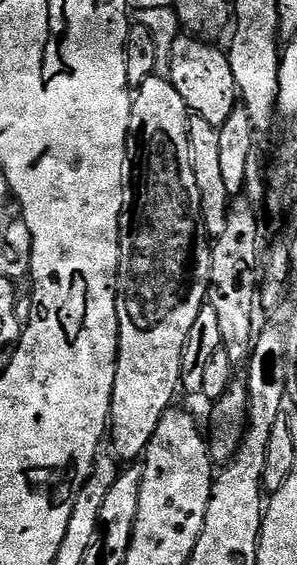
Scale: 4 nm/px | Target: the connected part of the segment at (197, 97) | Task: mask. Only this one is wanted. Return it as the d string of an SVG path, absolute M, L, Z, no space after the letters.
M180 35L173 43L168 73L171 85L177 87L177 95L185 99L188 110L216 127L223 125L225 119L233 115L240 100L239 88L233 79L233 67L226 52L217 46L210 41L201 41L198 37Z

